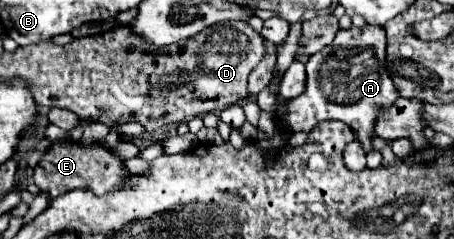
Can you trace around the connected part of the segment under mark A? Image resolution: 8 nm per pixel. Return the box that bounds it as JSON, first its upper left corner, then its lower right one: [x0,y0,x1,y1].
[275,26,399,152]

